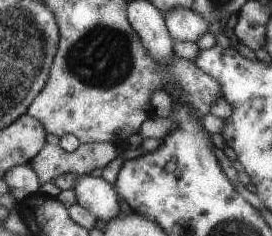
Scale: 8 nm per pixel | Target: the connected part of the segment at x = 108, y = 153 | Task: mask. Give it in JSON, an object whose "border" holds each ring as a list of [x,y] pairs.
{"border":[[[92,142],[79,144],[74,151],[66,153],[58,144],[48,144],[32,158],[29,166],[41,186],[63,173],[90,174],[93,169],[102,169],[123,149],[108,142]]]}

